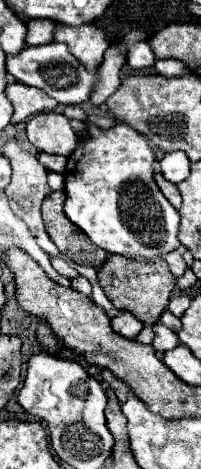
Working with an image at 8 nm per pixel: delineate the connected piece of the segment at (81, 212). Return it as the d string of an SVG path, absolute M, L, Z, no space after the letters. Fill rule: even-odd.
M88 124L90 136L68 158L66 216L102 250L124 258L164 258L180 246L180 214L154 182L154 152L148 140L126 124L100 130Z

